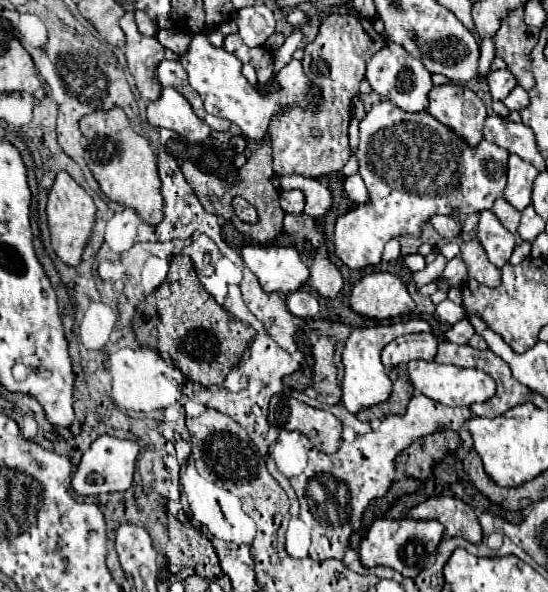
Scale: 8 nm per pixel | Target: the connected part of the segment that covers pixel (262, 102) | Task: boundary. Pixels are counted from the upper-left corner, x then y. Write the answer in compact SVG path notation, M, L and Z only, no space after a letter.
M204 33L200 35L192 35L190 47L184 55L180 55L180 63L188 73L188 83L190 87L200 95L200 99L204 101L204 109L210 115L216 117L224 117L232 123L236 123L240 127L240 131L250 137L250 139L262 139L268 131L268 121L270 117L274 117L276 113L282 111L284 105L298 105L298 107L306 107L310 103L308 97L308 87L310 81L308 77L302 73L302 63L292 59L290 63L286 63L278 77L280 77L280 89L272 91L268 95L260 95L260 91L256 87L252 87L244 75L240 73L240 59L236 59L232 53L224 51L222 47L214 47Z

